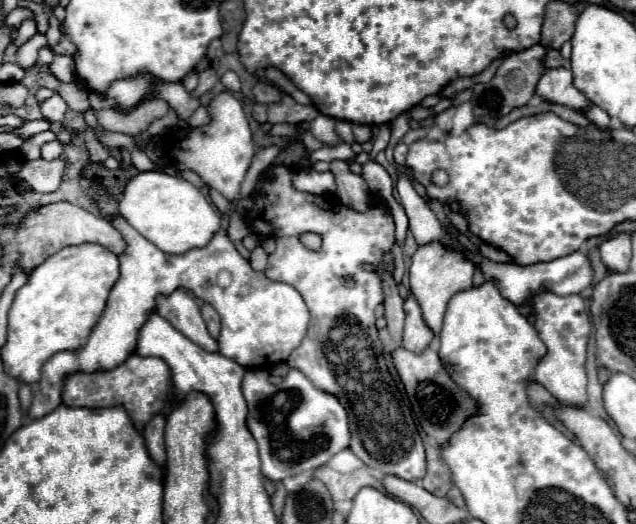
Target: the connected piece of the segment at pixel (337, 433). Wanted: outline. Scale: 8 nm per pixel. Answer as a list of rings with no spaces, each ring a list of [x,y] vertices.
[[[290,368],[278,386],[268,382],[266,370],[246,370],[244,400],[248,404],[248,430],[260,446],[262,474],[272,482],[316,470],[350,444],[348,414],[344,406],[336,396],[318,390],[296,368]]]

